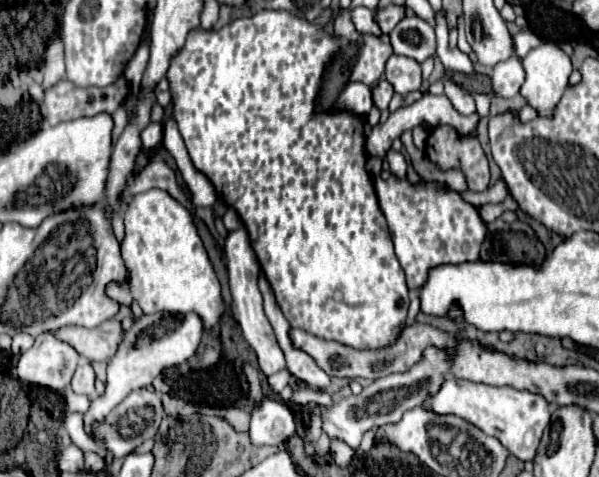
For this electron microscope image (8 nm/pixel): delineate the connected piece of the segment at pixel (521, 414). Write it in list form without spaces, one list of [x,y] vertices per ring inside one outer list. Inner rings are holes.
[[[448,377],[442,387],[424,401],[424,407],[438,415],[456,415],[476,425],[484,433],[496,437],[520,461],[530,461],[536,455],[542,433],[550,423],[550,409],[544,397],[516,387],[492,387]]]

